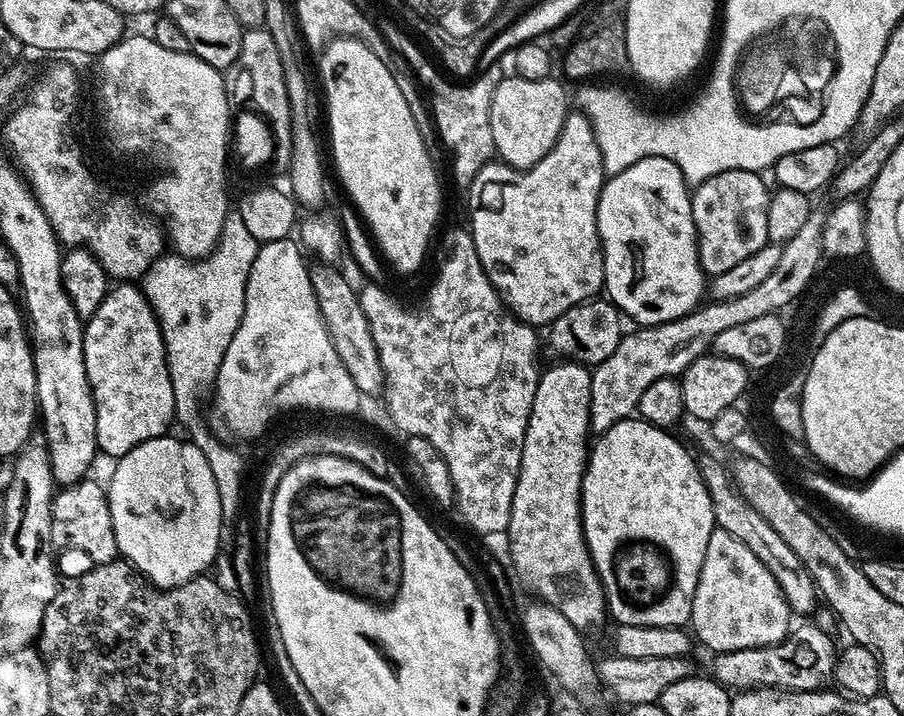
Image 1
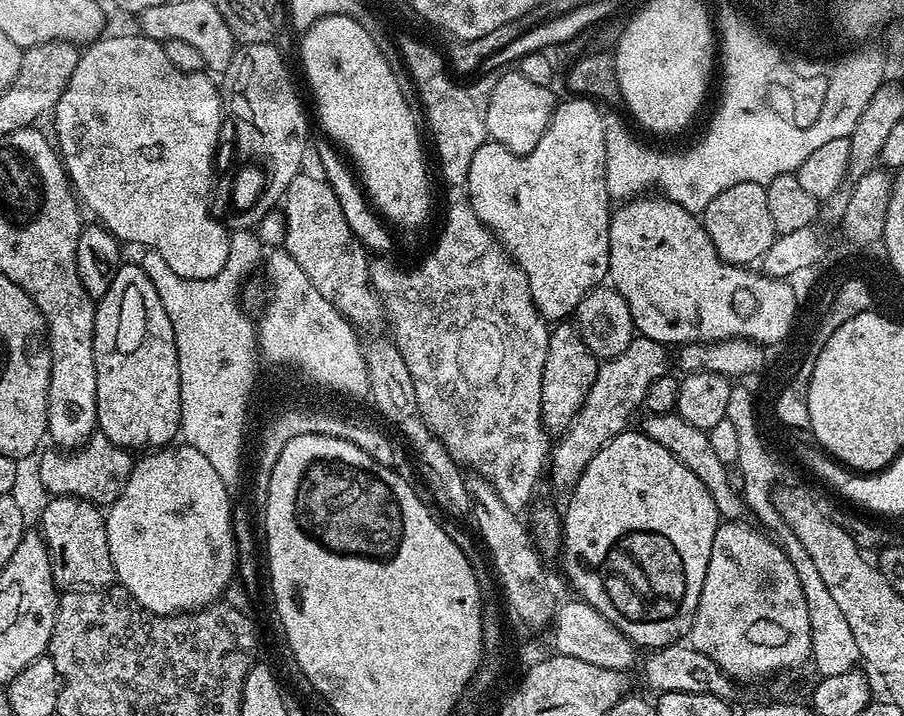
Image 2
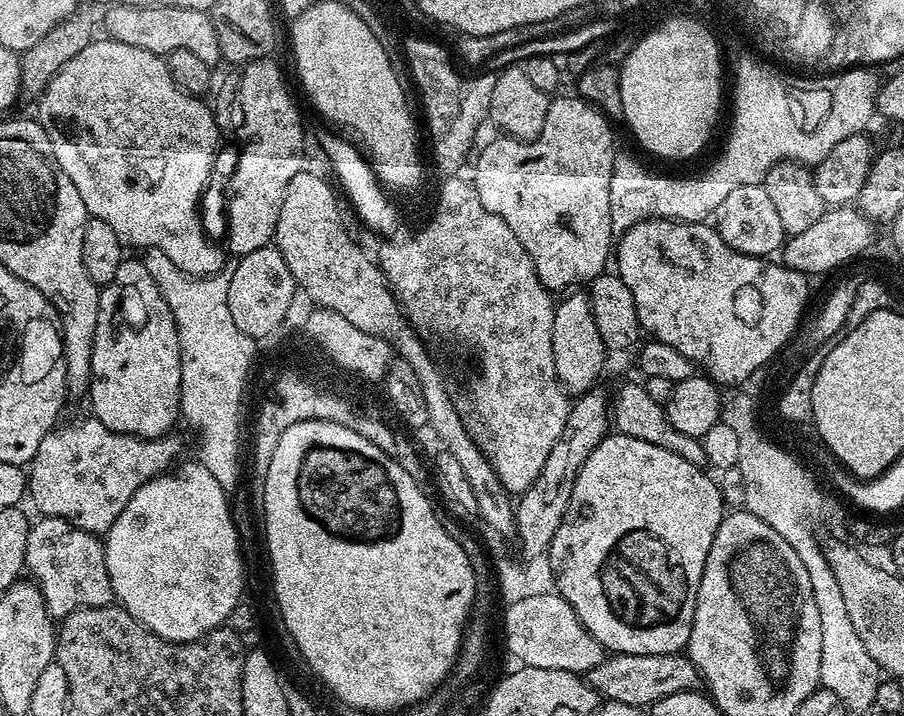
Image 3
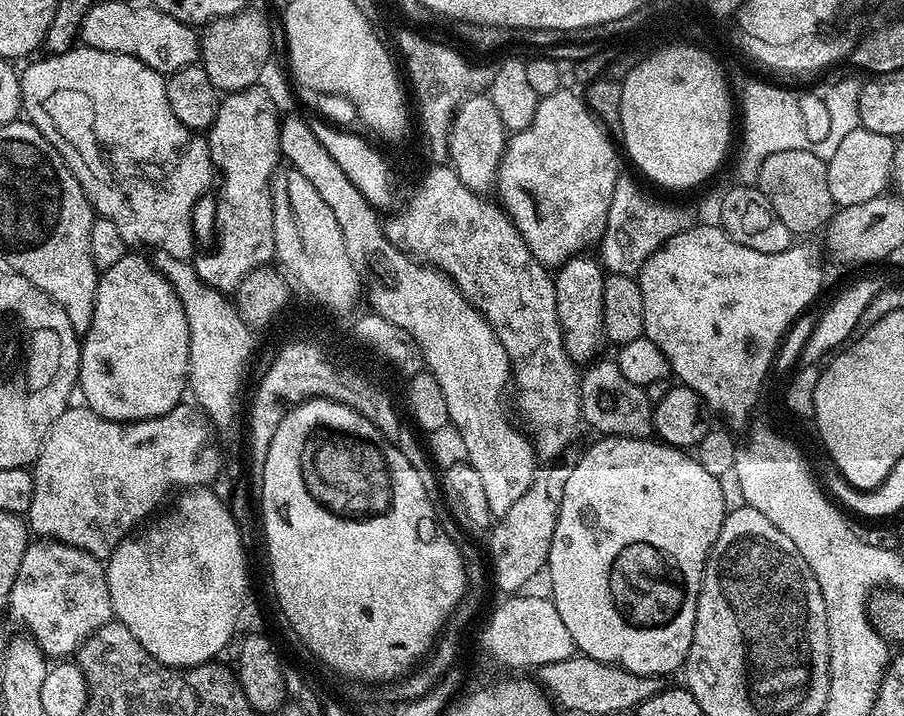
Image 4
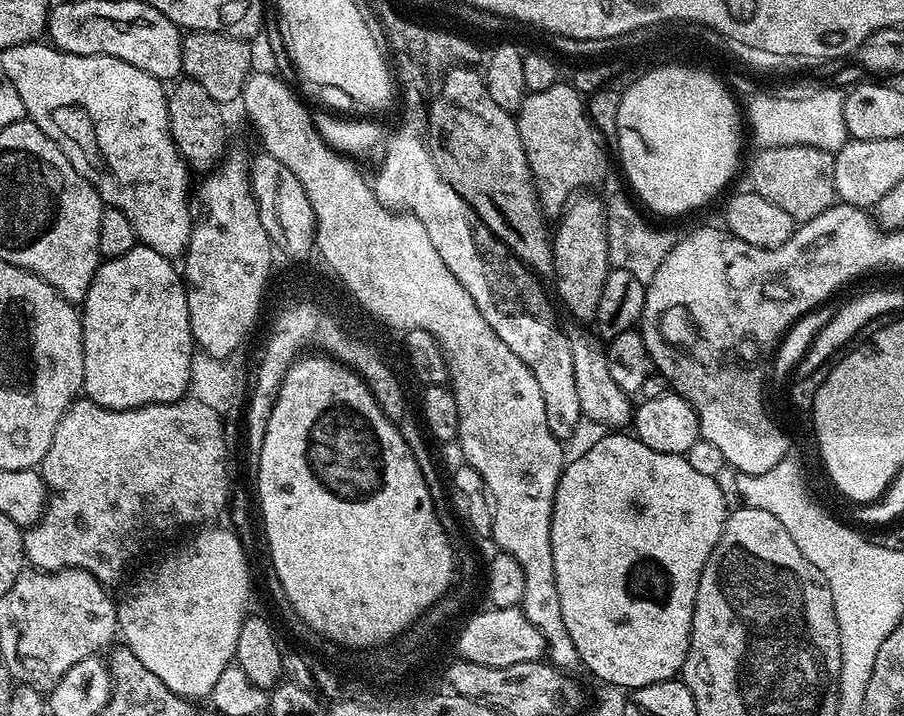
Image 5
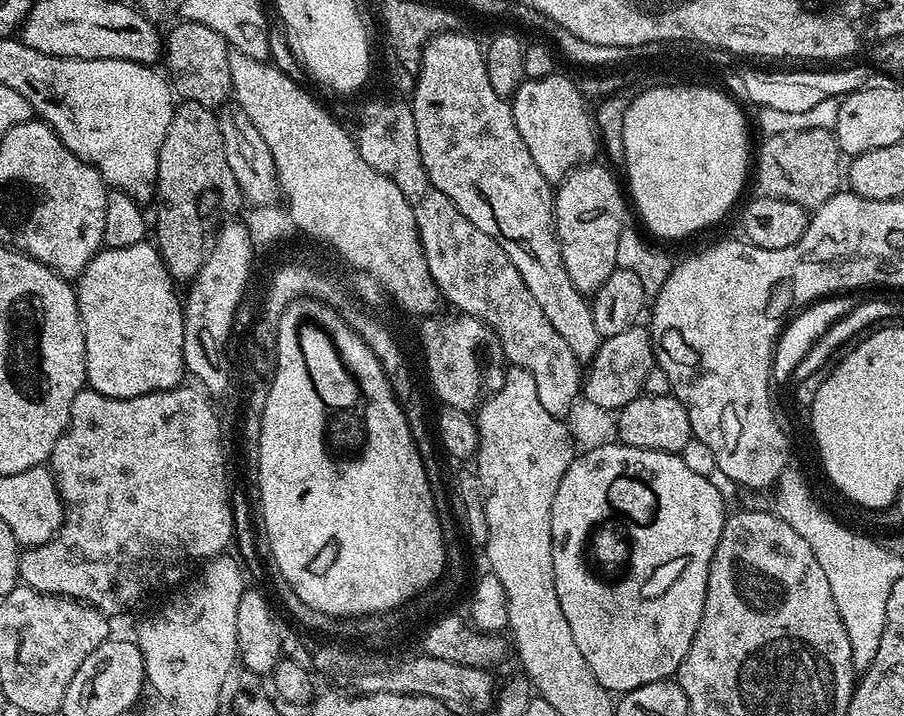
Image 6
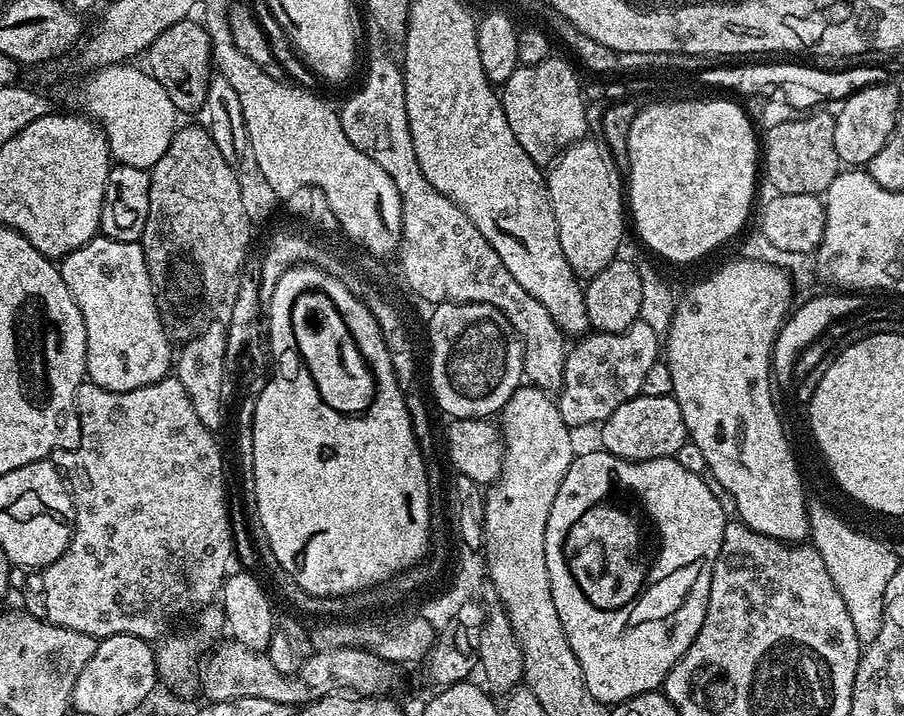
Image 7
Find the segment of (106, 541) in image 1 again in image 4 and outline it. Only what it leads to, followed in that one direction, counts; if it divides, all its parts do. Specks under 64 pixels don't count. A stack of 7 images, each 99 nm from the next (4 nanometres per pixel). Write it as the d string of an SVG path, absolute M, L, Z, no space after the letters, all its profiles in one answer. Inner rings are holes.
M40 538L29 543L26 554L22 554L22 566L18 570L18 578L14 578L14 586L6 598L6 604L9 614L26 631L32 632L28 633L32 643L37 644L48 658L71 657L79 652L86 638L94 634L94 630L113 623L114 620L105 565L97 557L86 554L86 550L61 544L59 540Z

